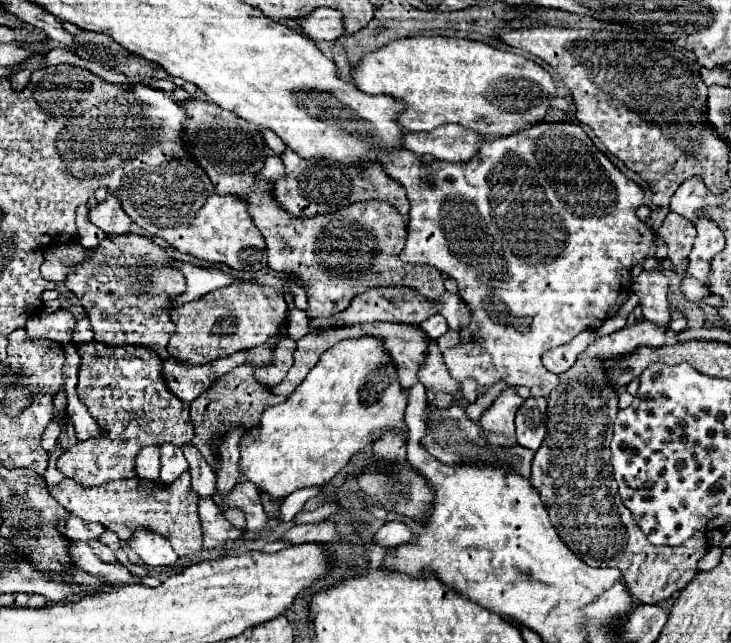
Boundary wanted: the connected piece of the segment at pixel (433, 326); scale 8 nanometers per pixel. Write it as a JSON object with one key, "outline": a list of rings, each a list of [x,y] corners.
{"outline":[[[432,315],[430,319],[426,319],[426,321],[424,321],[422,329],[426,331],[426,335],[428,335],[428,337],[438,339],[438,337],[442,337],[442,335],[448,331],[448,323],[446,323],[446,319],[444,319],[442,315]]]}

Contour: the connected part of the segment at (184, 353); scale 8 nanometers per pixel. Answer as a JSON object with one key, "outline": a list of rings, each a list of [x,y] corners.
{"outline":[[[238,281],[230,287],[216,289],[196,301],[172,309],[176,331],[170,337],[168,351],[178,361],[188,365],[210,363],[222,355],[232,355],[264,343],[286,327],[288,305],[284,295],[274,289],[262,289],[248,281]]]}

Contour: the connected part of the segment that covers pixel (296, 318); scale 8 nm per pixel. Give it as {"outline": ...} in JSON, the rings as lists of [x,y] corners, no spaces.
{"outline":[[[292,307],[288,313],[288,335],[296,341],[308,333],[308,317],[302,309]]]}

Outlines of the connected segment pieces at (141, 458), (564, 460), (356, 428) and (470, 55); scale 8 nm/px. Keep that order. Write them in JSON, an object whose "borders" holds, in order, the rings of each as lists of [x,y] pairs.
{"borders":[[[[152,445],[152,447],[144,447],[138,457],[136,457],[136,471],[140,479],[148,479],[148,481],[158,481],[160,479],[160,447]]],[[[642,319],[596,339],[580,353],[576,365],[560,375],[558,387],[548,397],[548,433],[534,455],[530,477],[560,539],[590,567],[620,569],[628,591],[640,603],[650,605],[684,589],[698,573],[698,561],[710,545],[708,539],[698,533],[680,547],[656,547],[648,543],[632,519],[632,513],[622,505],[610,465],[610,439],[618,413],[618,393],[606,385],[602,359],[632,353],[640,345],[660,347],[676,341],[676,333],[670,329],[660,329]]],[[[354,337],[340,341],[320,355],[320,361],[284,403],[268,407],[262,413],[259,425],[245,432],[240,441],[240,473],[244,473],[248,481],[256,483],[256,487],[272,499],[284,499],[304,487],[324,485],[342,467],[346,467],[352,455],[372,445],[376,437],[386,433],[386,429],[404,429],[406,435],[406,405],[408,393],[400,389],[396,367],[392,365],[392,357],[384,353],[380,337]]],[[[408,37],[394,41],[374,53],[362,57],[354,73],[354,83],[364,93],[386,93],[404,99],[406,111],[400,115],[400,125],[408,131],[432,131],[444,123],[460,123],[480,135],[512,135],[540,123],[552,109],[550,101],[556,93],[556,83],[548,71],[534,61],[494,49],[482,41],[460,37]]]]}

